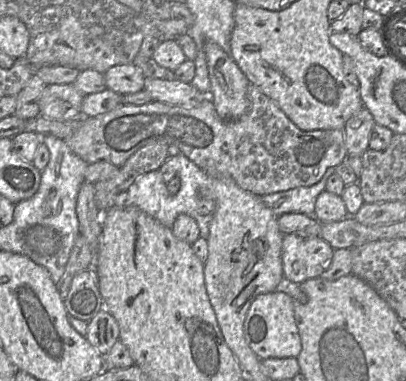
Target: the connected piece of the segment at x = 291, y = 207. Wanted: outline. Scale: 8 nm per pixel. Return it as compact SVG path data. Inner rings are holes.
M329 167L322 178L314 185L296 187L286 191L260 196L262 202L277 216L284 213L303 213L314 216L318 195L325 190L328 178L335 173L335 167Z

